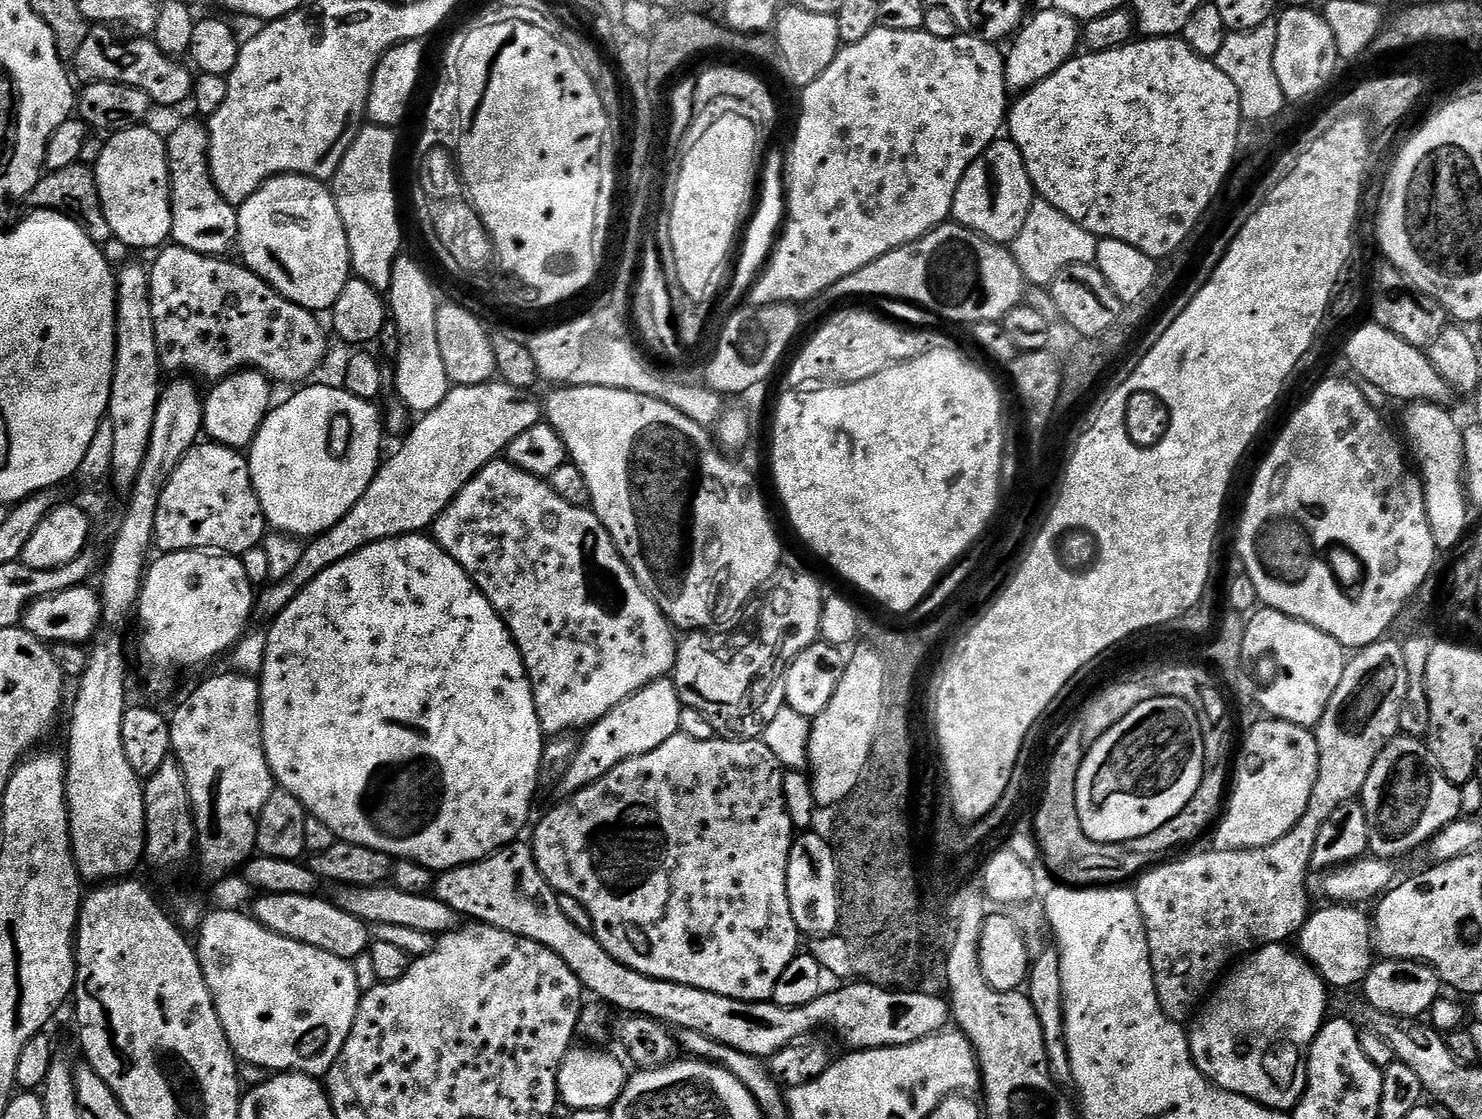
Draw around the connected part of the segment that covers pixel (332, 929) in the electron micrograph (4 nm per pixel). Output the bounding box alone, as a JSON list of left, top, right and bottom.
[250,894,372,961]

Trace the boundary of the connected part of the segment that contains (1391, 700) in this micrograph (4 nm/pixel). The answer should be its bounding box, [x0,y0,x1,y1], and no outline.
[1134,638,1407,1021]

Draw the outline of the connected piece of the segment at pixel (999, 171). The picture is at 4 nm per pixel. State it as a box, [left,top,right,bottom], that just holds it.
[951,138,1034,246]

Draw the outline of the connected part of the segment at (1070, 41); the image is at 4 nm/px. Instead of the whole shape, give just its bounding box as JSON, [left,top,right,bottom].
[1004,6,1082,94]

